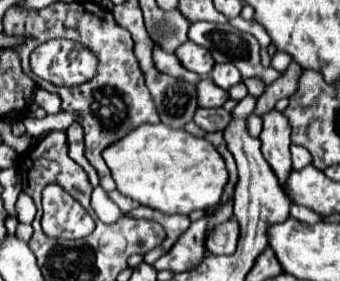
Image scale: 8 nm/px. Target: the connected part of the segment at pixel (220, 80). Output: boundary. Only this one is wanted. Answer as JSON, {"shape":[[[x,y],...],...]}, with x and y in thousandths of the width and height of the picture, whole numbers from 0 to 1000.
{"shape":[[[676,221],[665,228],[635,228],[629,249],[624,249],[624,285],[635,306],[659,313],[659,320],[676,320],[682,306],[694,306],[700,292],[712,292],[712,270],[700,263],[694,235],[676,235]]]}

